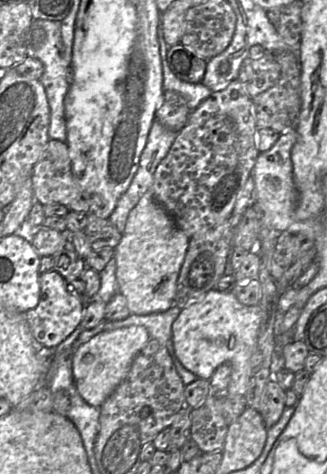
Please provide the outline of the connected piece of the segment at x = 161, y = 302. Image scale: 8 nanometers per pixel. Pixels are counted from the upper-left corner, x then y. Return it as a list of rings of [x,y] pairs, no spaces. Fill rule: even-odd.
[[[151,187],[130,211],[121,240],[115,247],[116,279],[131,314],[164,312],[174,305],[177,281],[188,246],[189,238],[156,202]]]

